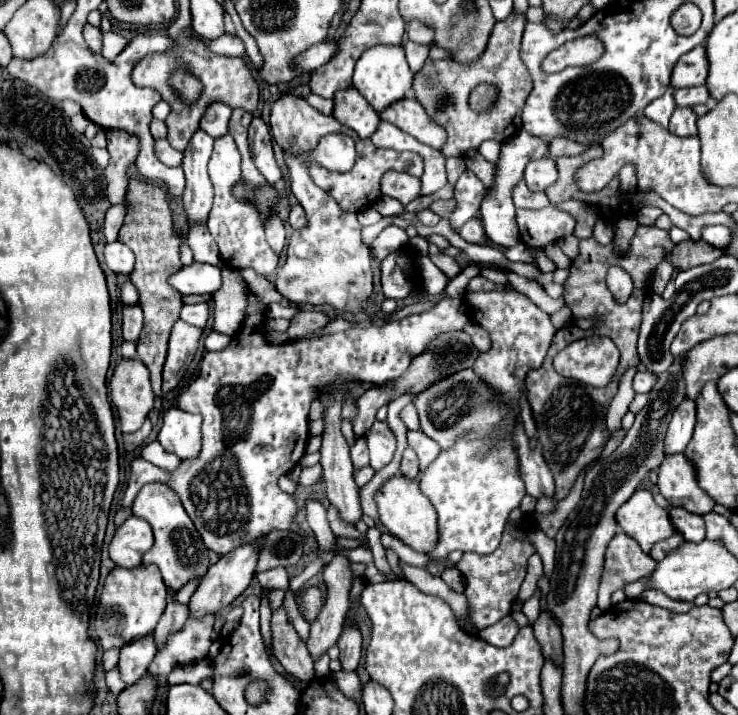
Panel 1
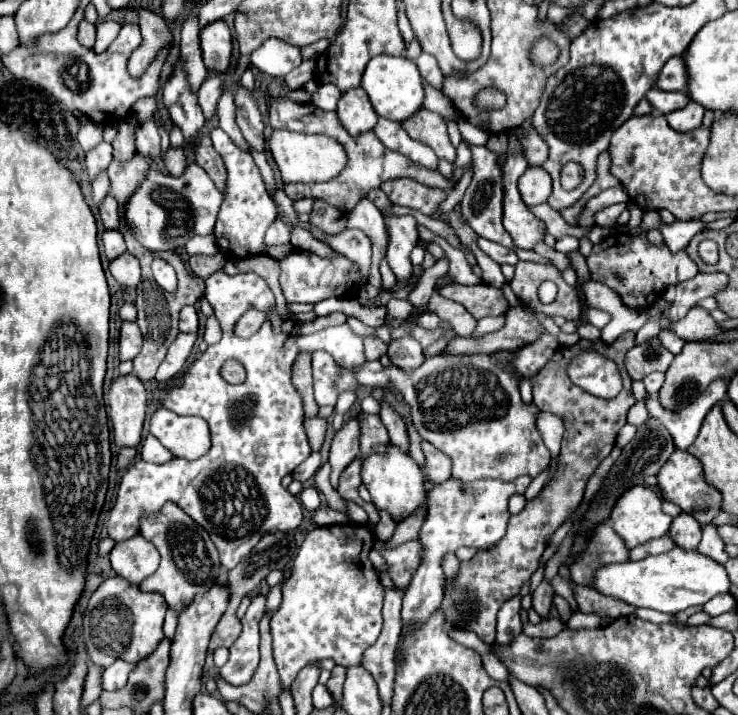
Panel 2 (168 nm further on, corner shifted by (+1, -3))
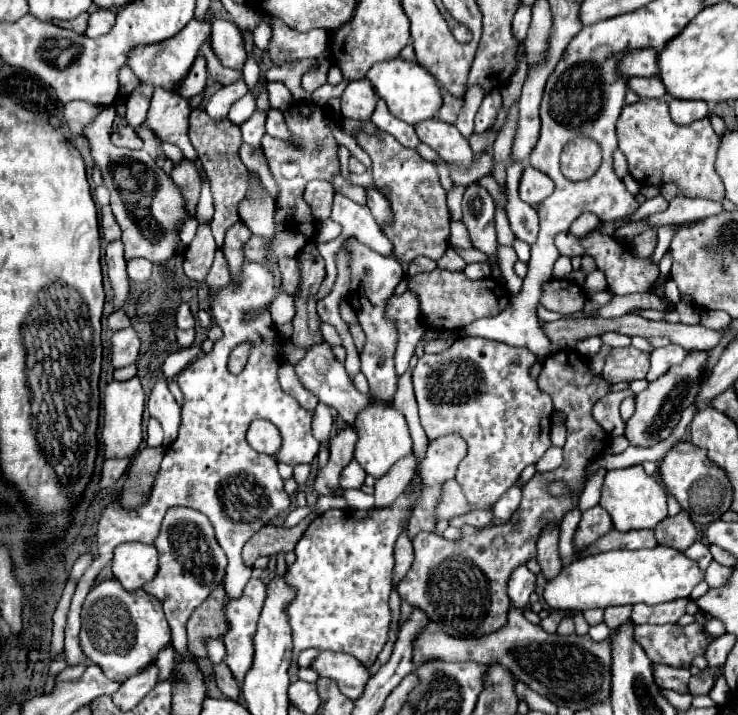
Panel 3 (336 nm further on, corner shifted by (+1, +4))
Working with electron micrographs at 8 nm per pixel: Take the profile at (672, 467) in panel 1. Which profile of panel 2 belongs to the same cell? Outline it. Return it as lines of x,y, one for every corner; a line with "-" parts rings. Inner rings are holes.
675,450
675,452
671,454
671,458
661,466
661,470
659,470
659,474
657,474
657,486
659,486
659,490
661,490
663,500
677,504
683,512
687,512
687,514
691,514
693,518
697,518
697,522
699,522
701,526
711,524
713,518
715,518
715,516
719,514
719,510
721,510
721,494
717,492
717,488
713,488
713,486
705,480
701,462
699,462
695,456
691,456
689,452
685,452
685,450

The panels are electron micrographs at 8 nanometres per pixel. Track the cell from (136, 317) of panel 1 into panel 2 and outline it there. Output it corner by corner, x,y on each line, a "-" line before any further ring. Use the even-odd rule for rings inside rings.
123,322
119,336
119,360
133,360
141,352
143,336
137,328
137,322

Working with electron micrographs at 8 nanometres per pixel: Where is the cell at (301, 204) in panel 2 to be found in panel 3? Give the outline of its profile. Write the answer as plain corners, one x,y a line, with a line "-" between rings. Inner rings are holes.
311,181
307,187
305,187
305,201
307,205
311,207
313,215
323,221
329,217
331,213
331,203
333,203
333,185
331,183
325,183
325,181

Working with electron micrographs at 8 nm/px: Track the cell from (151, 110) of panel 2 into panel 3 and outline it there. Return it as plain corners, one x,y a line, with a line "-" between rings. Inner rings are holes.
129,67
121,69
121,73
119,73
119,85
121,85
123,97
127,97
131,91
135,91
139,83
141,83
141,81
139,81
139,79
133,75
133,71
131,71

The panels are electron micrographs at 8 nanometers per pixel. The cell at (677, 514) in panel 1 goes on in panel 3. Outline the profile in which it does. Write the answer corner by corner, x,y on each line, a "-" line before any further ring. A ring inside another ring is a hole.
681,511
675,517
667,517
655,527
655,539
661,545
675,547
679,551
685,551
689,545
695,543
697,539
697,529
695,523
691,521
689,513

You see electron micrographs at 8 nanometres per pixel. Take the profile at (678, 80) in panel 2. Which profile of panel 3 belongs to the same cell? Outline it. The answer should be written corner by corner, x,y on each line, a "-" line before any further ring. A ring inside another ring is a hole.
639,49
627,53
621,61
621,71
629,77
655,77
657,75
657,53
655,49

